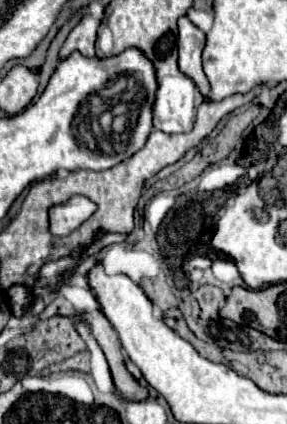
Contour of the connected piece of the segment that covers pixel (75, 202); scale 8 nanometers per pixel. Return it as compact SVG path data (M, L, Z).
M81 195L71 197L67 203L55 205L51 209L51 233L69 235L83 221L87 221L95 213L95 209L95 203Z

